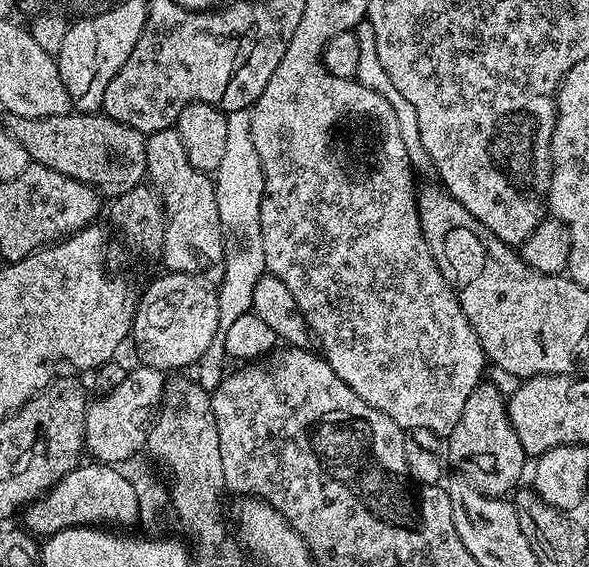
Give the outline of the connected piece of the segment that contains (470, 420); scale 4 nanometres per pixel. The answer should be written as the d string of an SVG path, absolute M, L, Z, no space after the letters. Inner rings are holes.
M481 382L474 390L470 390L470 398L466 398L466 406L462 406L462 414L458 414L458 426L454 426L454 430L446 437L446 460L451 467L452 464L456 467L453 469L459 475L487 496L504 498L517 487L515 484L519 482L520 475L524 472L526 457L522 450L522 442L518 442L518 434L514 434L514 426L508 417L506 396L492 383Z

